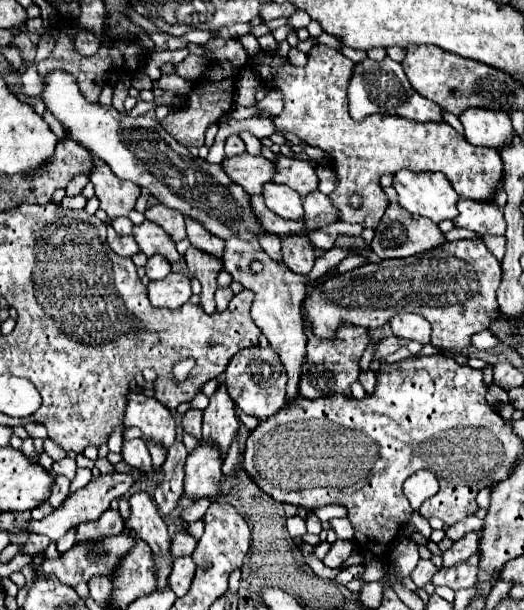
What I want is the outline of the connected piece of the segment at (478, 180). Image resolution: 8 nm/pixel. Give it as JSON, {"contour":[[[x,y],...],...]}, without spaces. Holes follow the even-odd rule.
{"contour":[[[237,38],[207,42],[203,56],[207,58],[207,64],[211,68],[225,62],[231,62],[233,72],[241,70],[243,66],[251,68],[263,78],[269,88],[275,88],[283,94],[285,108],[279,116],[273,118],[275,128],[279,132],[293,132],[303,142],[319,146],[327,154],[331,154],[333,170],[337,172],[337,188],[333,190],[331,200],[341,212],[339,218],[345,222],[359,222],[365,228],[377,228],[389,204],[379,178],[383,174],[395,174],[403,168],[443,172],[455,192],[461,198],[471,200],[491,200],[495,182],[503,176],[503,162],[497,150],[471,146],[445,122],[419,124],[409,122],[407,118],[381,114],[369,114],[363,122],[353,120],[347,110],[347,86],[353,78],[355,62],[325,44],[309,50],[305,66],[295,66],[289,62],[287,56],[279,56],[271,50],[259,50],[251,56],[245,52]],[[353,194],[361,198],[359,208],[353,208],[349,204],[349,198]]]}

